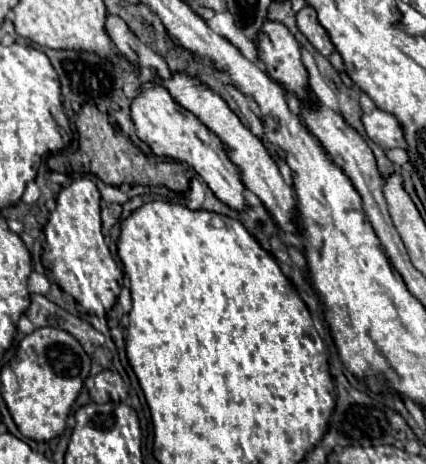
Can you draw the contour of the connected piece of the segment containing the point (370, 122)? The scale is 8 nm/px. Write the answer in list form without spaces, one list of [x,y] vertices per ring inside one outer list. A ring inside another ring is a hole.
[[[374,108],[370,114],[362,112],[362,124],[364,124],[364,130],[366,130],[368,138],[374,144],[382,146],[384,150],[406,148],[402,126],[398,124],[398,120],[392,114]]]

